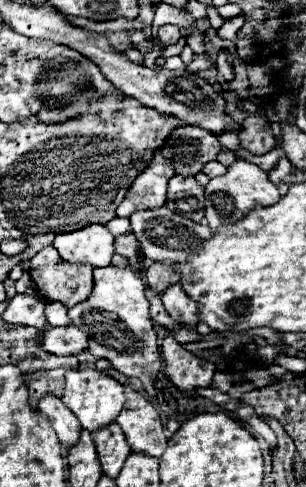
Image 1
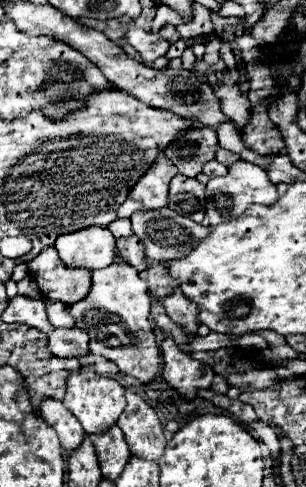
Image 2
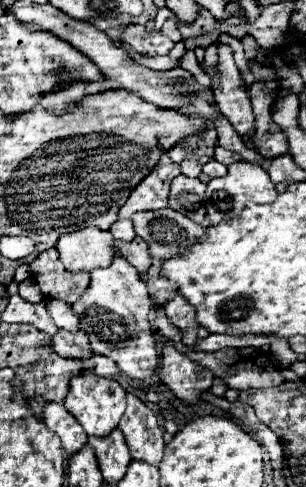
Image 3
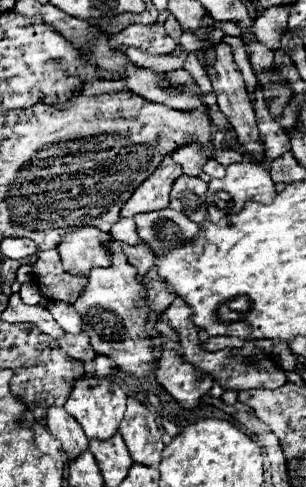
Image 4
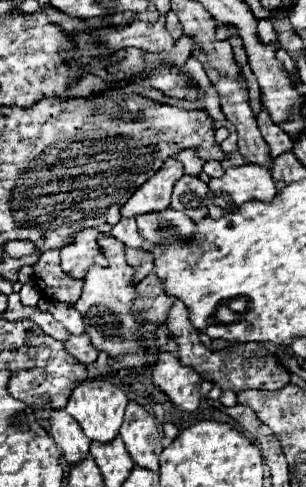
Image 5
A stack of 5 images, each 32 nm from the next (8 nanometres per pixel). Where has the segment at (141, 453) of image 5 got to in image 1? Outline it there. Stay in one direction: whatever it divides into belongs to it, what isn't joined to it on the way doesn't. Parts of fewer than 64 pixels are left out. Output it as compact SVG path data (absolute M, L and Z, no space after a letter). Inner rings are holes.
M126 388L126 406L116 422L120 424L132 452L152 458L160 458L164 454L166 436L158 412L132 388Z

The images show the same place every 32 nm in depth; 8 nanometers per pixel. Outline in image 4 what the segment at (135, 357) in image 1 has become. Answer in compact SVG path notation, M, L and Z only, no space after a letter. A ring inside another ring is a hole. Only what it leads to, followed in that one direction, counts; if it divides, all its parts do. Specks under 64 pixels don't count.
M116 240L104 242L110 254L110 266L108 268L94 268L88 274L88 284L84 286L84 292L76 300L74 308L84 320L84 330L90 336L92 348L98 354L110 356L124 372L144 378L148 376L156 362L154 362L154 352L152 352L152 342L144 334L146 332L146 314L148 308L136 308L136 300L142 300L144 290L140 280L136 278L136 268L128 264L122 244Z

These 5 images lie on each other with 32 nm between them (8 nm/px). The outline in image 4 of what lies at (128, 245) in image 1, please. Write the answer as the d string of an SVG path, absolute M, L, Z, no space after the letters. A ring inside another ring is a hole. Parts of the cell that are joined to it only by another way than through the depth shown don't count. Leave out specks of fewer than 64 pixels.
M124 244L124 254L126 254L128 262L138 270L138 278L144 278L156 260L156 256L152 254L152 250L146 244L138 244L138 246Z

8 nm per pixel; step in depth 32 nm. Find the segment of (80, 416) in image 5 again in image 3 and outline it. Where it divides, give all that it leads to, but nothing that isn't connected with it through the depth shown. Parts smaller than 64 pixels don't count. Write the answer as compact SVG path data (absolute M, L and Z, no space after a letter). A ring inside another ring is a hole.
M84 372L70 380L70 392L64 400L64 408L82 424L88 436L108 436L120 422L120 416L126 410L126 392L116 380L100 378L92 372Z

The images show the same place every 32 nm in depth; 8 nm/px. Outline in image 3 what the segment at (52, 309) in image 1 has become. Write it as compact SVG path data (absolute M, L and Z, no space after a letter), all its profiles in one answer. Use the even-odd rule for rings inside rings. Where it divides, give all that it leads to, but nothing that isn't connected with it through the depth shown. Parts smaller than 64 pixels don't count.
M48 300L46 308L48 308L48 312L58 328L68 330L68 332L80 330L80 320L76 320L76 314L72 312L70 304L64 304L62 300Z

